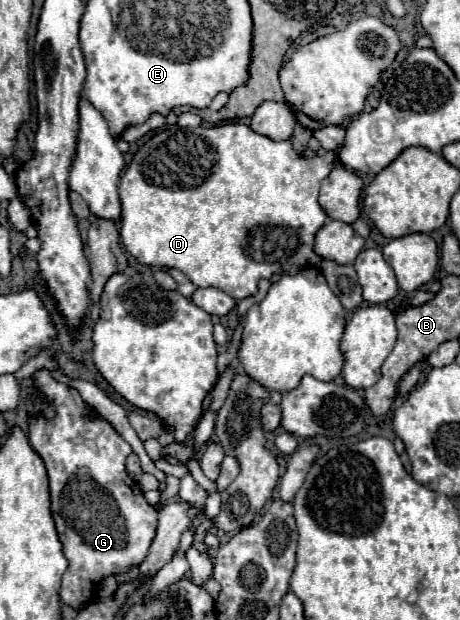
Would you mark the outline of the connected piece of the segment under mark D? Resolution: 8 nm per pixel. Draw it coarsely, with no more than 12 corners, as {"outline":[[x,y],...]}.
{"outline":[[244,123],[164,125],[122,243],[244,299],[318,267],[320,183]]}

